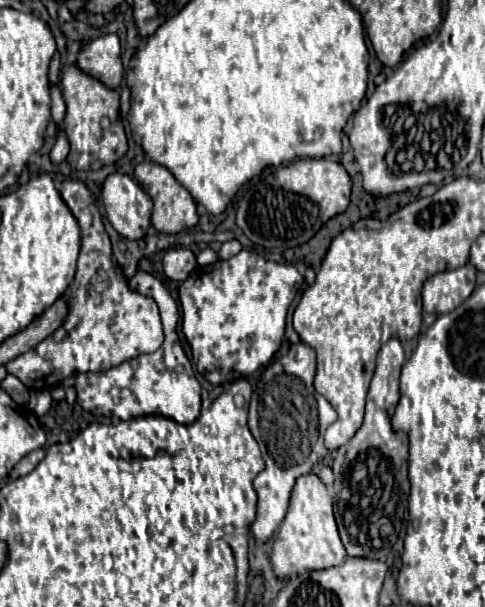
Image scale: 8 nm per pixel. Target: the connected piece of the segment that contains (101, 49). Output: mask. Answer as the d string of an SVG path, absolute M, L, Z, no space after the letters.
M103 34L87 42L77 52L75 66L93 78L99 78L105 86L117 88L123 80L121 44L117 34Z

